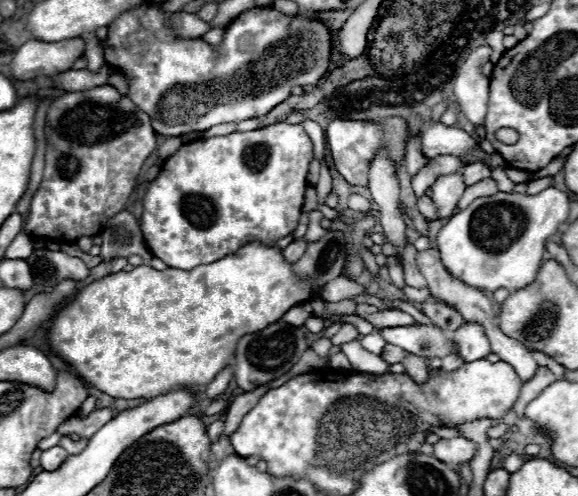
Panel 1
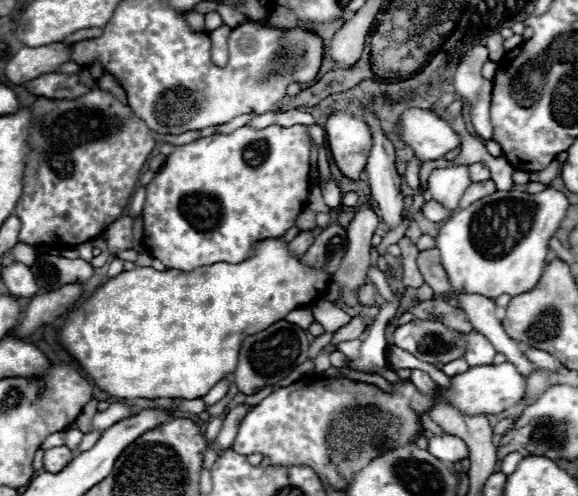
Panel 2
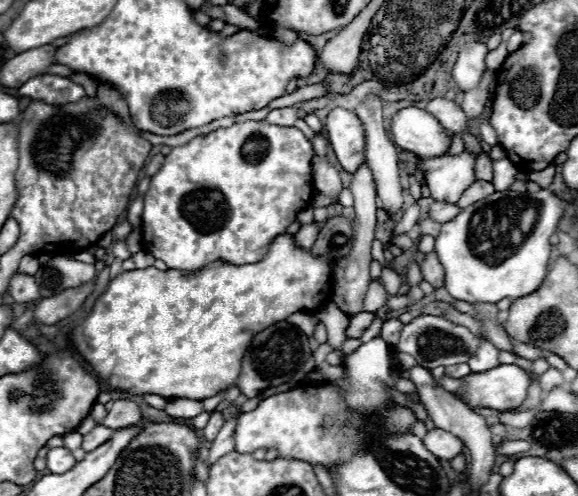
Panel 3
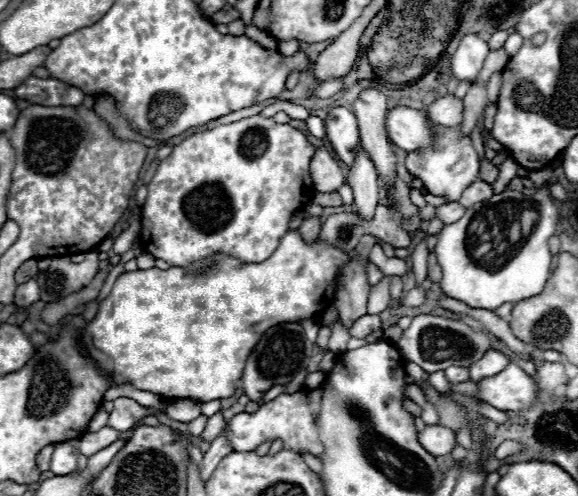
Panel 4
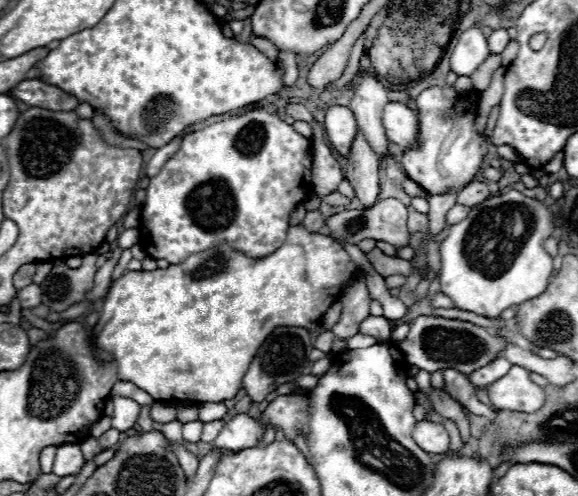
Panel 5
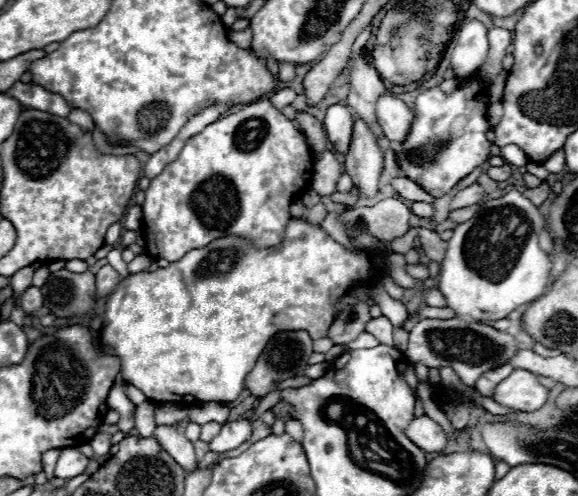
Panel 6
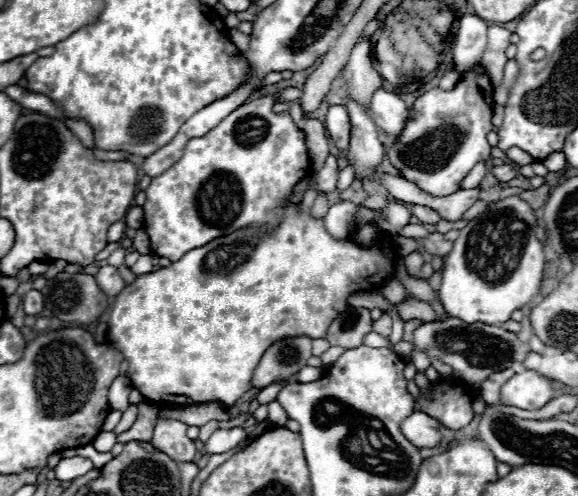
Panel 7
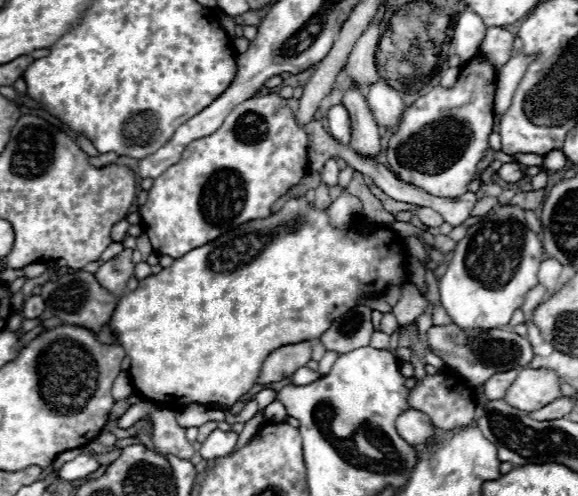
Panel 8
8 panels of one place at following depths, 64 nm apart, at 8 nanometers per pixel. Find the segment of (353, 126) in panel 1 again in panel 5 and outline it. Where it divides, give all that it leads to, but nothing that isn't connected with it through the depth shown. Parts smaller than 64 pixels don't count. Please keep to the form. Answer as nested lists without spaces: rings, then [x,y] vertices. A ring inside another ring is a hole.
[[[330,106],[326,112],[324,130],[332,148],[338,154],[348,156],[352,140],[356,136],[356,120],[354,120],[352,110],[346,106]]]

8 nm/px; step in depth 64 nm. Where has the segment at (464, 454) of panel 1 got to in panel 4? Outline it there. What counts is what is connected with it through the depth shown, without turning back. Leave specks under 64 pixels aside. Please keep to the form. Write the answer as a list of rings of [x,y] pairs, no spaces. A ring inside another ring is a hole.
[[[438,424],[426,426],[422,432],[418,432],[418,442],[432,456],[446,456],[454,448],[454,432]]]

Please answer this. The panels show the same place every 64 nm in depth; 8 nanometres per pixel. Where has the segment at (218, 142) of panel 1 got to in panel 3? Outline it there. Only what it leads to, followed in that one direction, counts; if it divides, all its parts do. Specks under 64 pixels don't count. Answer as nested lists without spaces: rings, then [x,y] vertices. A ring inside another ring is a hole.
[[[264,120],[236,122],[172,148],[160,170],[150,178],[150,188],[144,196],[144,250],[176,270],[196,270],[214,260],[226,260],[230,264],[252,264],[262,260],[272,240],[286,234],[296,214],[312,200],[312,156],[312,142],[298,128],[276,126]]]

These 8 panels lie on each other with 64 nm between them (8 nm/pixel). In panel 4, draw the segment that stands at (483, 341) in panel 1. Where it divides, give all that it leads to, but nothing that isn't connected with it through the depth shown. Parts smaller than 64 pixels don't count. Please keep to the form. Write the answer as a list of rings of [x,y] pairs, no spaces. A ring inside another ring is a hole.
[[[490,350],[480,362],[472,364],[470,366],[470,380],[472,382],[480,382],[482,378],[490,378],[490,376],[496,376],[500,374],[506,366],[508,366],[508,358],[498,352],[498,350]]]

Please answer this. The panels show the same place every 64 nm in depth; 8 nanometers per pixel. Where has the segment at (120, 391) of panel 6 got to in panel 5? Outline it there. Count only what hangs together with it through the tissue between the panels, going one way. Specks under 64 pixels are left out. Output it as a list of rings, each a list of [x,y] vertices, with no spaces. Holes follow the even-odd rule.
[[[112,396],[110,398],[114,404],[114,414],[112,414],[112,428],[126,432],[136,426],[138,414],[140,414],[140,404],[136,404],[130,398],[124,396]]]

